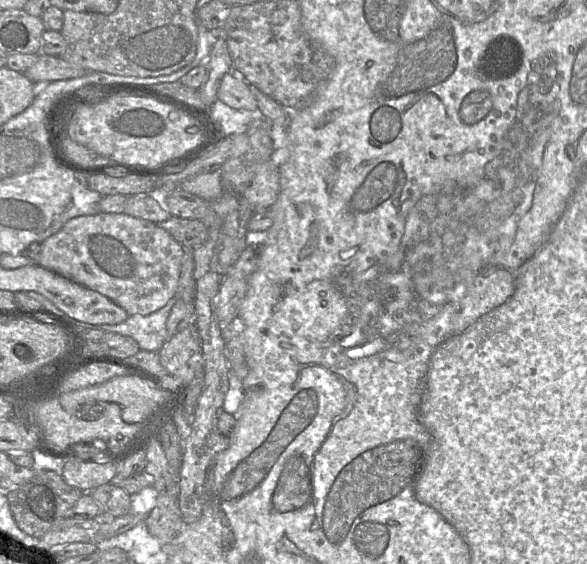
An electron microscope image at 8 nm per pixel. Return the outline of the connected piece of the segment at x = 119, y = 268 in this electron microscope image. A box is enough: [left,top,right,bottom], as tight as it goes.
[33,213,186,315]

